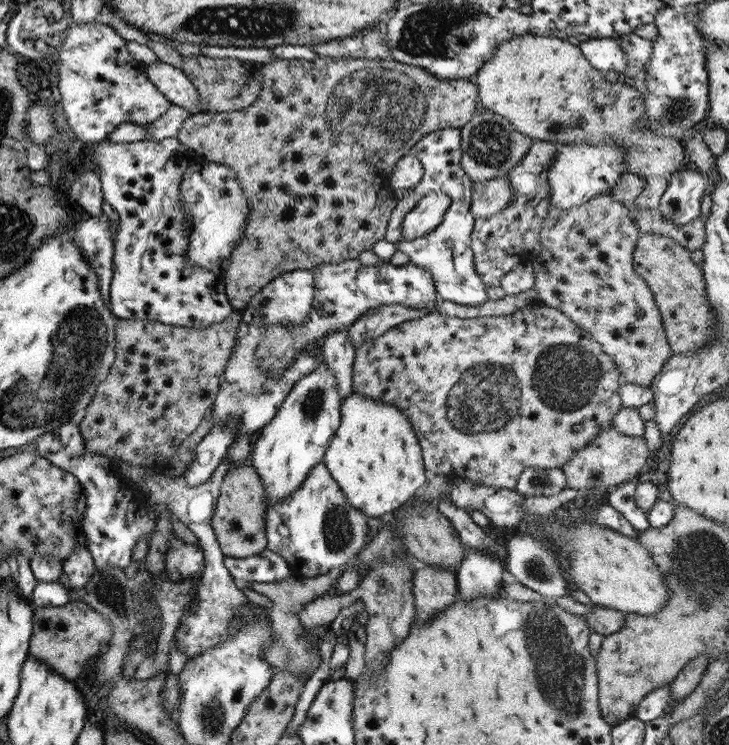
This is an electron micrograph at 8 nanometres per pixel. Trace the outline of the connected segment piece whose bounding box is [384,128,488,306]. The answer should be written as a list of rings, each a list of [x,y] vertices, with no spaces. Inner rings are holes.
[[[460,128],[441,129],[427,133],[414,144],[412,153],[419,159],[424,172],[415,187],[397,198],[397,203],[387,221],[384,239],[393,243],[399,252],[407,254],[408,262],[413,266],[422,268],[431,274],[438,300],[467,306],[479,305],[485,302],[488,296],[485,292],[486,286],[477,276],[472,263],[470,234],[475,222],[475,217],[469,212],[472,182],[460,168]],[[429,191],[443,193],[449,197],[448,208],[444,212],[442,221],[433,230],[429,230],[427,234],[419,238],[403,240],[401,238],[403,216]]]

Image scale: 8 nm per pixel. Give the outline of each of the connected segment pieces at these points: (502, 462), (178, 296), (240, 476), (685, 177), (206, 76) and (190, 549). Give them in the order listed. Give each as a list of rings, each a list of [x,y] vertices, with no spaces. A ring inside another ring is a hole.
[[[541,302],[525,305],[504,317],[478,317],[475,319],[459,319],[429,312],[421,318],[407,320],[377,338],[365,340],[354,349],[352,393],[373,401],[387,404],[398,409],[409,420],[414,436],[417,438],[423,466],[427,475],[455,474],[483,486],[493,488],[514,489],[515,482],[523,468],[559,468],[573,456],[573,452],[586,448],[594,437],[612,426],[612,420],[620,410],[620,400],[616,396],[621,384],[621,377],[616,364],[608,354],[601,350],[600,344],[588,334],[577,328],[569,316],[561,314],[557,308],[549,308]]]
[[[176,137],[163,138],[163,140],[157,140],[157,142],[141,140],[129,143],[114,143],[105,138],[103,141],[95,141],[91,147],[86,146],[85,154],[86,161],[92,165],[94,172],[99,174],[102,199],[111,206],[118,216],[118,224],[113,242],[112,278],[108,290],[108,308],[112,315],[119,319],[149,319],[166,325],[173,325],[174,327],[187,328],[207,327],[229,317],[233,308],[227,300],[224,290],[224,281],[221,280],[219,276],[213,274],[213,272],[205,272],[205,268],[191,268],[191,266],[187,264],[187,260],[185,260],[187,231],[189,231],[189,228],[185,228],[185,226],[189,224],[183,224],[183,218],[181,218],[183,208],[181,208],[181,196],[179,196],[179,183],[181,183],[181,175],[188,171],[188,168],[193,162],[199,161],[200,159],[195,158],[193,152],[189,150],[189,148],[185,148],[185,145],[179,144]]]
[[[250,464],[231,467],[223,475],[211,517],[211,530],[224,557],[247,558],[266,548],[264,498],[261,480]]]
[[[674,171],[667,176],[668,185],[661,195],[657,210],[673,224],[685,224],[699,217],[701,196],[710,181],[700,172]]]
[[[196,56],[186,60],[183,74],[199,94],[201,113],[231,112],[248,107],[261,90],[260,65],[239,59],[212,59]]]
[[[174,533],[170,535],[168,561],[164,564],[166,576],[175,582],[189,578],[191,573],[200,573],[204,567],[204,558],[200,548],[187,544]]]

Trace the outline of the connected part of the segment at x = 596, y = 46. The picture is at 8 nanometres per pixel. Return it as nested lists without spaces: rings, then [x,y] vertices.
[[[611,38],[588,39],[581,42],[579,47],[585,60],[596,70],[602,72],[615,70],[620,75],[623,74],[627,60],[625,60],[625,52],[619,48],[619,42]]]

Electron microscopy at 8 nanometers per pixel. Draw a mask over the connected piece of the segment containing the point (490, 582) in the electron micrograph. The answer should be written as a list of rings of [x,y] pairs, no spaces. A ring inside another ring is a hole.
[[[465,547],[465,558],[455,570],[457,595],[463,600],[501,595],[501,574],[503,563],[495,556]]]

